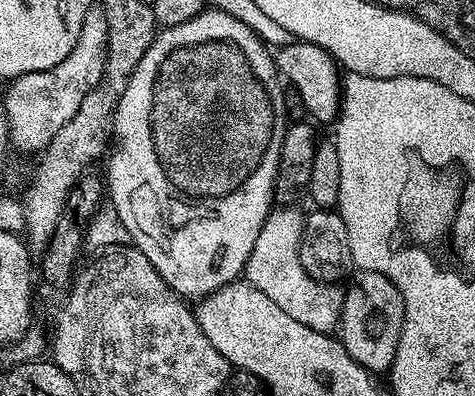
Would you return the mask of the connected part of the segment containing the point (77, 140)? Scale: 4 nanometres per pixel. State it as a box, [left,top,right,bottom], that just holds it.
[22,60,131,245]

